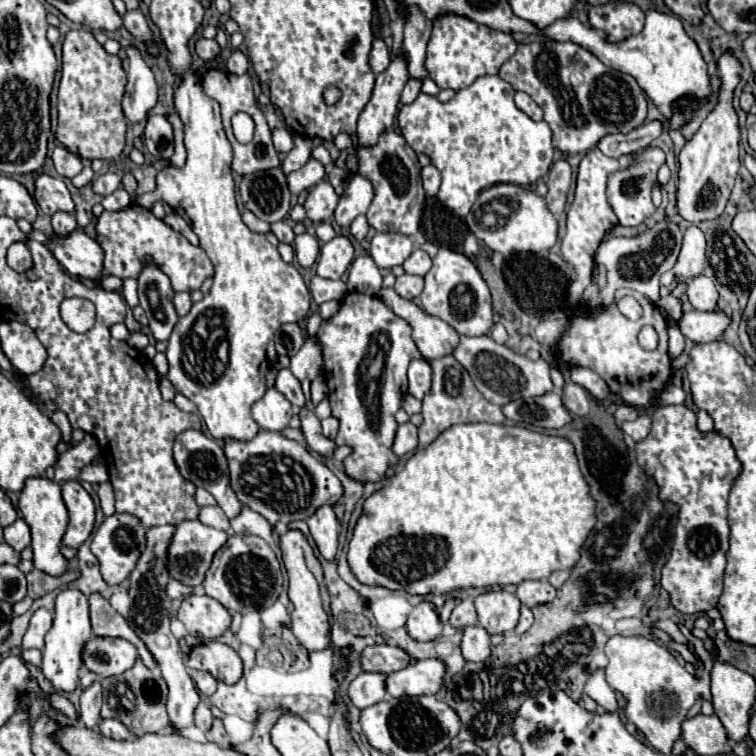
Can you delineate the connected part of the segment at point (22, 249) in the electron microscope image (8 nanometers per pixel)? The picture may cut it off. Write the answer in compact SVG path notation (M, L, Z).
M16 241L8 247L8 265L10 267L16 267L18 273L26 273L28 269L34 267L34 261L32 261L32 255L30 255L30 249L26 245L26 241Z

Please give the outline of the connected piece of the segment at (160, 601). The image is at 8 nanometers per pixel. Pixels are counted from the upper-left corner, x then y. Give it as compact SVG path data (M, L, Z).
M162 525L162 527L150 527L146 531L146 547L130 573L130 587L128 587L128 597L130 597L130 615L128 615L128 625L136 631L136 635L144 641L148 651L152 653L154 661L158 663L162 677L168 685L168 715L170 723L182 731L184 727L194 723L194 707L198 705L200 697L198 691L184 667L184 657L180 651L178 641L174 639L170 631L170 597L166 595L166 585L170 581L170 571L168 571L168 549L174 537L174 525Z

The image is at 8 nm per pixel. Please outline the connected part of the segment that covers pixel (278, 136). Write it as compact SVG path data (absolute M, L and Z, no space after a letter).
M274 129L272 139L274 139L274 147L278 153L290 153L294 147L292 133L288 129Z

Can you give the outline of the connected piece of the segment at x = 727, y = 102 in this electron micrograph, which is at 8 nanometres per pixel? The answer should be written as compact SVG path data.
M728 49L722 53L722 57L718 59L718 73L722 85L718 91L716 107L708 113L708 117L702 121L696 135L690 141L686 141L684 149L678 155L680 181L676 193L676 209L690 223L716 219L724 211L740 169L740 153L738 153L740 127L738 127L738 113L732 105L732 97L734 97L734 89L742 79L742 63L734 55L734 51Z

